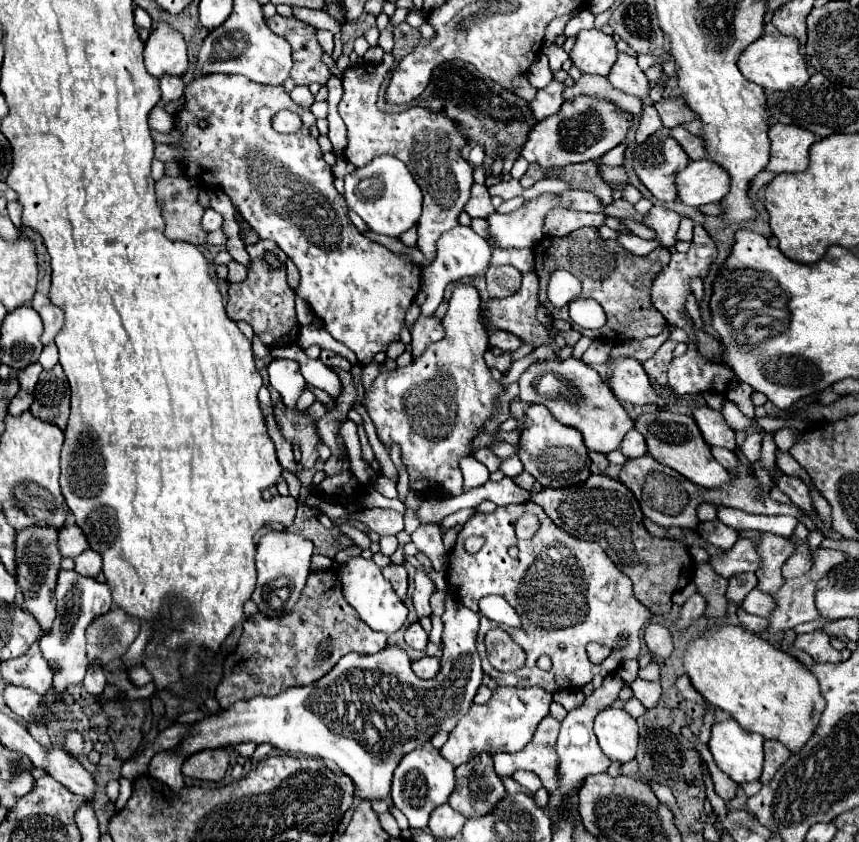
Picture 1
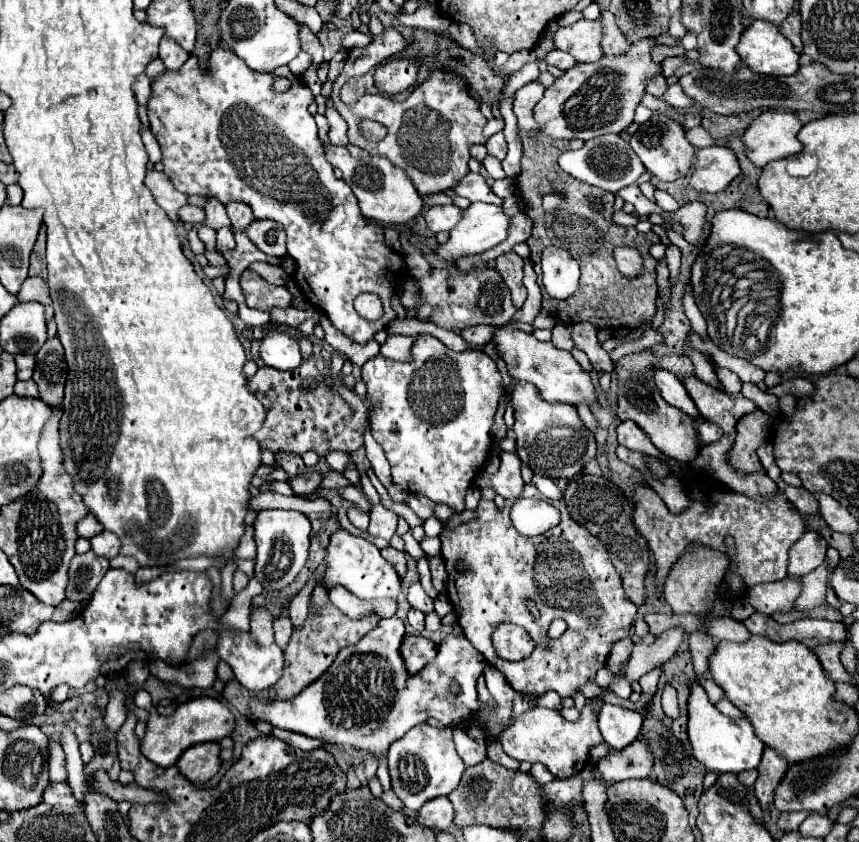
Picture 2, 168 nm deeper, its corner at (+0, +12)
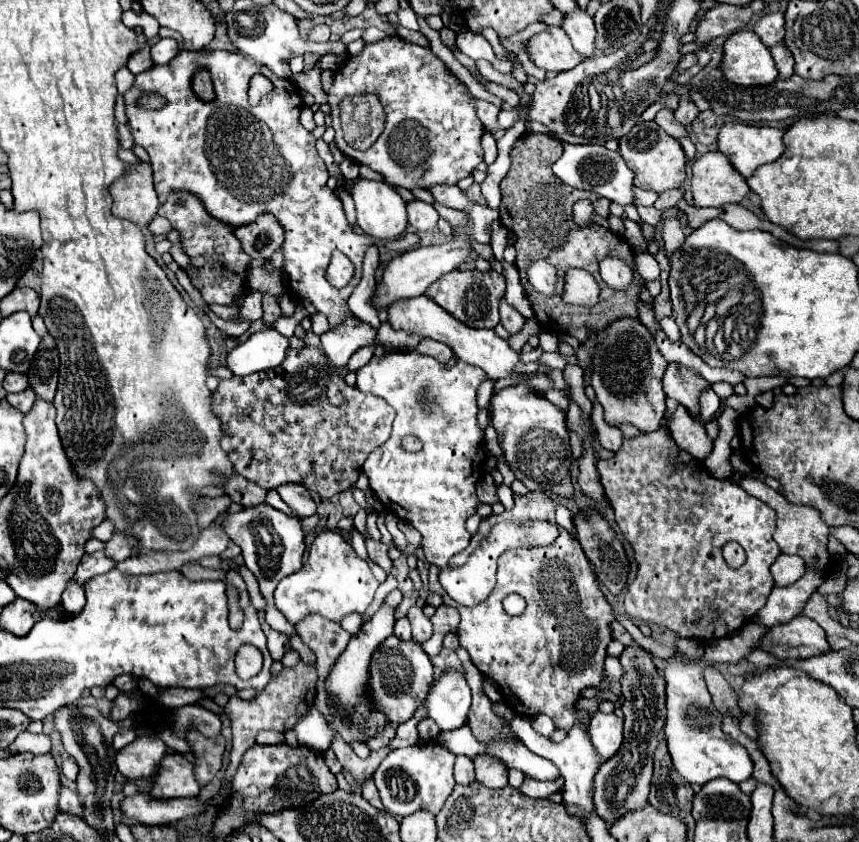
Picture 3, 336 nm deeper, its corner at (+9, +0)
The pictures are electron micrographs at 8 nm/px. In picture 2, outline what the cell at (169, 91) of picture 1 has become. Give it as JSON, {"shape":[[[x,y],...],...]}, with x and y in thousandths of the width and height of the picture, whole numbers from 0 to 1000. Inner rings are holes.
{"shape":[[[194,44],[187,46],[187,56],[185,56],[185,70],[192,75],[194,84],[208,84],[213,80],[213,75],[218,72],[220,63],[208,58],[208,53],[204,53],[204,49],[194,49]]]}

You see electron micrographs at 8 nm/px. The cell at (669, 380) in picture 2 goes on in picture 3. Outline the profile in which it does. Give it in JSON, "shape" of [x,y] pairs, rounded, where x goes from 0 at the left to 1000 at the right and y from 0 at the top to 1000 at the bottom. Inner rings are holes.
{"shape":[[[794,481],[778,488],[778,507],[792,533],[803,538],[810,548],[820,548],[829,538],[831,524],[824,519],[817,500],[810,500]]]}

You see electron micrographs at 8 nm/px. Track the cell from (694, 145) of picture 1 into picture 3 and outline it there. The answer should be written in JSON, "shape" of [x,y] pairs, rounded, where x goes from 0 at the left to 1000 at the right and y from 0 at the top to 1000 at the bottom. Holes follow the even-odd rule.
{"shape":[[[794,113],[794,115],[792,115],[792,127],[785,132],[785,139],[787,139],[794,148],[803,148],[810,137],[813,137],[813,127],[806,122],[803,113]]]}

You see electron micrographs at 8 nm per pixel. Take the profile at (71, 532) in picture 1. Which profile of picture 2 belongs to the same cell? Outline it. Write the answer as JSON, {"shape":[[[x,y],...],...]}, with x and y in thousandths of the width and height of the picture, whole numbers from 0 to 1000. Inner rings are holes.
{"shape":[[[106,609],[99,612],[99,614],[90,621],[90,635],[97,638],[97,640],[106,640],[106,638],[115,635],[115,631],[118,631],[118,624],[115,624],[115,619],[113,619],[111,614],[106,614]]]}

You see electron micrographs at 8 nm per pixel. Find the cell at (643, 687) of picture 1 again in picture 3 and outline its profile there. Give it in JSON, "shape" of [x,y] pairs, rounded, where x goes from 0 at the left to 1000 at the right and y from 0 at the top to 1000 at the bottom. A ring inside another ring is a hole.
{"shape":[[[610,925],[610,930],[608,930],[608,944],[619,947],[619,949],[638,949],[643,942],[654,939],[654,932],[657,932],[657,925],[650,925],[645,930],[631,930],[631,928]]]}

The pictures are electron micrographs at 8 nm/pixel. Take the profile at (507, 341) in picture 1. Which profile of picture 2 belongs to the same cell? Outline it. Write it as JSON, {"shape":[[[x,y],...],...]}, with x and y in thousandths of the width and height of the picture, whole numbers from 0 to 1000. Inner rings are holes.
{"shape":[[[553,386],[553,388],[539,391],[537,400],[539,400],[541,405],[546,405],[548,410],[565,410],[565,407],[572,405],[572,400],[576,398],[576,393],[579,393],[579,391],[572,388],[572,386]]]}

